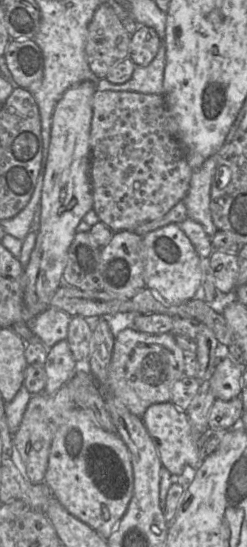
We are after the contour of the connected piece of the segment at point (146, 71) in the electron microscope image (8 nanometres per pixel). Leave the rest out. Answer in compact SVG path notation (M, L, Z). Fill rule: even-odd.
M161 41L159 50L147 66L136 65L131 78L122 84L113 84L106 79L95 83L95 90L131 91L145 94L163 94L163 74L165 68L165 45Z

